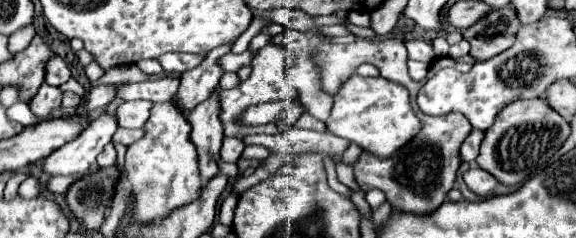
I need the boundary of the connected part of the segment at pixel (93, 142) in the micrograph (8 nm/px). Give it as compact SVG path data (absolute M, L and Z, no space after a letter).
M101 113L75 141L53 151L45 159L43 169L49 175L73 175L87 171L95 165L97 155L103 151L103 147L111 143L117 127L119 125L115 121L115 115Z

